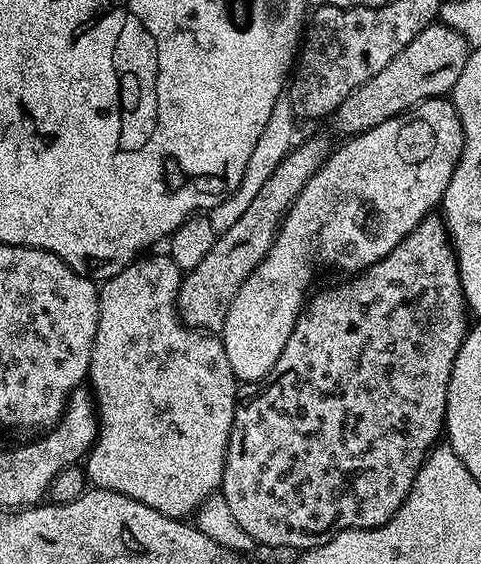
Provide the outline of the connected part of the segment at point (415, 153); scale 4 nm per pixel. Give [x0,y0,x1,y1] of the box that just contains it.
[219,97,465,382]

